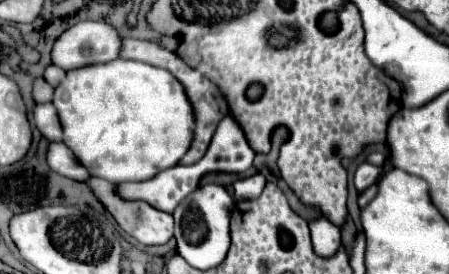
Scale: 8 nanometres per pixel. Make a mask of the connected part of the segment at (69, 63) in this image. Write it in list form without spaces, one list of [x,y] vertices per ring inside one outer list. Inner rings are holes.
[[[82,21],[64,31],[52,49],[52,63],[70,71],[120,57],[122,39],[116,27],[102,21]]]

